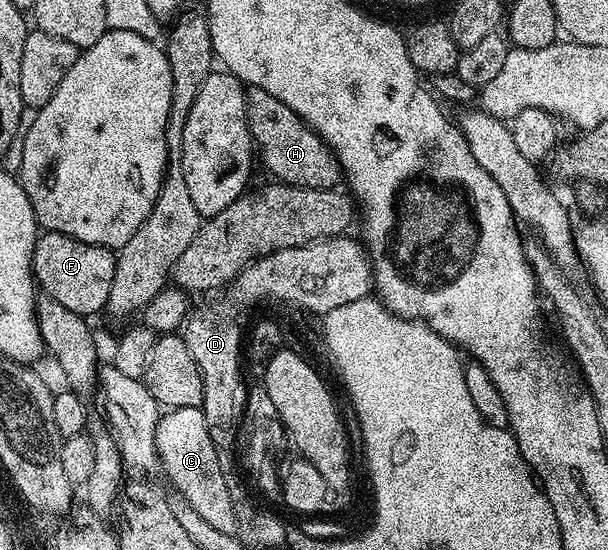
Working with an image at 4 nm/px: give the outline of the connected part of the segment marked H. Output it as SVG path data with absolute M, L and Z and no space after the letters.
M255 86L247 89L248 94L248 129L252 135L253 145L258 149L258 160L264 163L272 178L275 178L281 184L293 184L299 188L336 188L342 180L342 169L336 161L336 155L331 148L321 140L317 132L286 102L278 102L274 94Z

